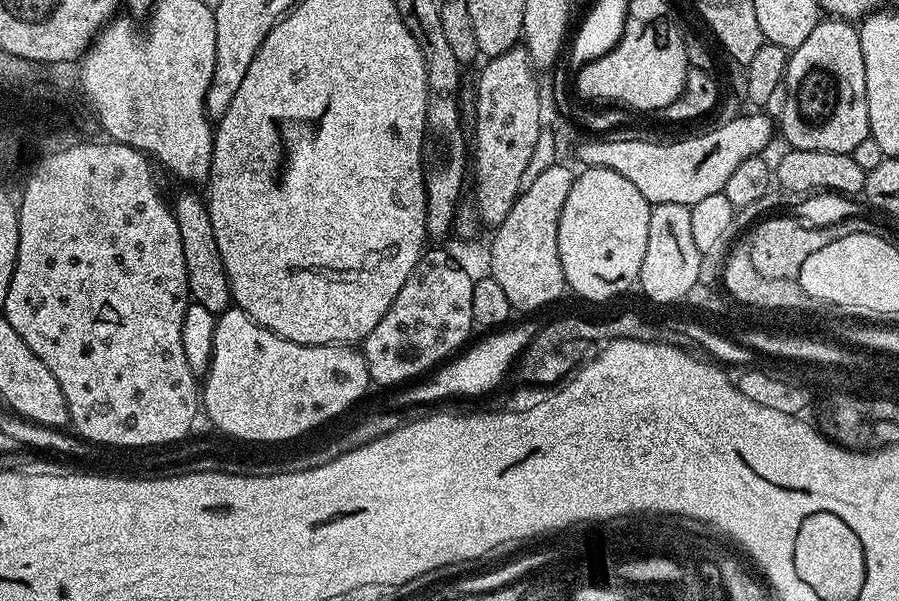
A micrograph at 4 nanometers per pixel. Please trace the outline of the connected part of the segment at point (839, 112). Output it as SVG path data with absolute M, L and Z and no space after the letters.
M824 18L802 46L791 49L784 71L787 91L786 106L778 119L778 132L784 135L789 149L818 150L830 154L850 154L858 142L870 136L868 131L868 99L866 98L866 62L862 62L862 42L855 23Z

